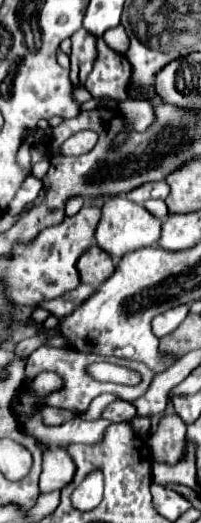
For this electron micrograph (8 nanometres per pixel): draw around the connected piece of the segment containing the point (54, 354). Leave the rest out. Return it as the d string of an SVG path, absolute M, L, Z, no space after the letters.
M41 346L41 348L37 348L37 350L27 358L27 364L25 364L25 380L23 380L23 384L29 386L29 384L33 382L33 378L35 378L41 370L53 370L53 372L57 372L57 374L65 380L65 388L63 388L61 392L55 392L55 394L45 396L45 398L43 398L43 404L45 404L45 406L63 408L63 410L69 410L69 412L73 412L73 414L79 416L79 414L83 414L83 412L89 408L89 400L93 400L95 396L99 396L99 394L103 394L103 392L117 394L117 396L123 398L123 400L139 398L139 396L147 390L149 382L151 382L153 376L155 376L153 372L147 370L147 366L143 366L143 364L139 364L139 362L129 362L129 360L119 360L119 358L113 358L113 360L103 358L103 360L113 362L113 364L117 364L117 366L125 366L125 368L129 368L129 370L135 370L135 372L139 372L139 376L141 376L141 384L137 384L137 386L103 384L103 382L97 382L97 380L93 380L93 378L89 378L89 376L85 374L85 366L91 364L91 362L95 362L95 360L101 360L101 356L91 354L91 352L87 352L87 354L85 354L85 352L77 352L77 350L71 350L71 348L51 348L51 346Z

